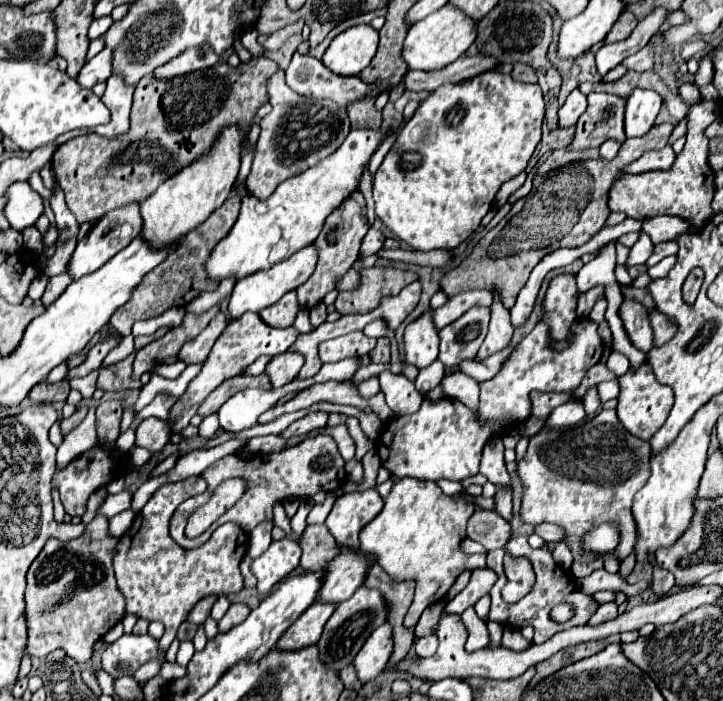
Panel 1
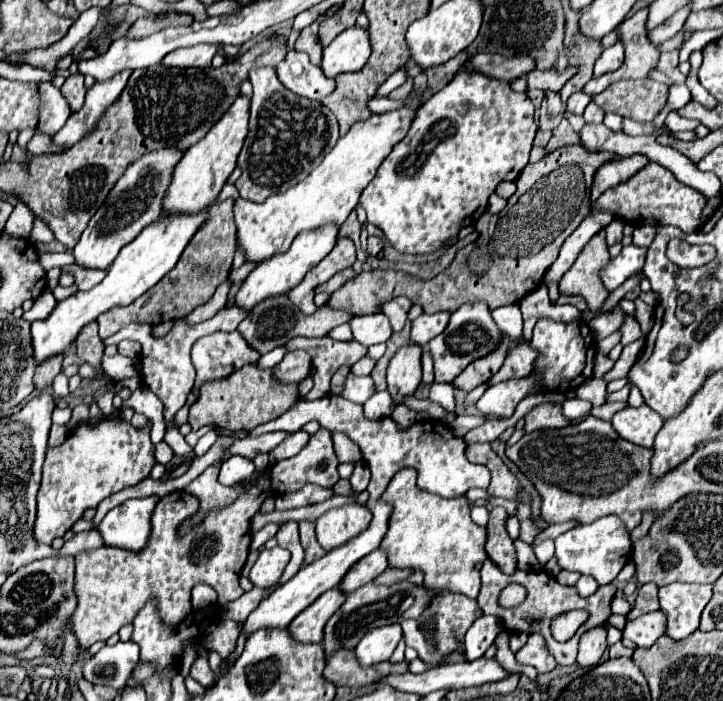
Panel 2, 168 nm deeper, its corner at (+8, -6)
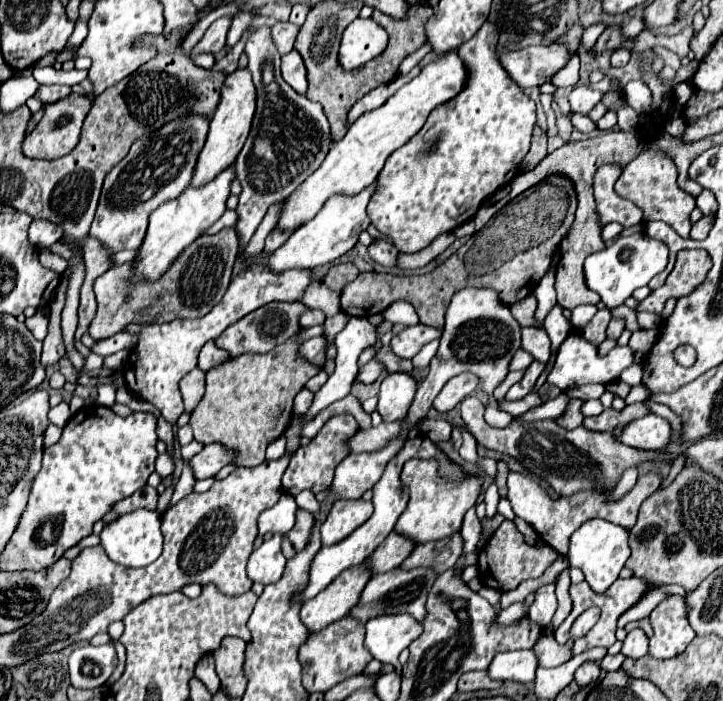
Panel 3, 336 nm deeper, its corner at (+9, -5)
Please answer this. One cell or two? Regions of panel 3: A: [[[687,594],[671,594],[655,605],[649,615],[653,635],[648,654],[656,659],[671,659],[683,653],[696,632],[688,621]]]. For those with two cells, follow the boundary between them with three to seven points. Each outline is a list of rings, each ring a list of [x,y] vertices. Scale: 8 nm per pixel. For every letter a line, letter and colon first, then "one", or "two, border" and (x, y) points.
A: one

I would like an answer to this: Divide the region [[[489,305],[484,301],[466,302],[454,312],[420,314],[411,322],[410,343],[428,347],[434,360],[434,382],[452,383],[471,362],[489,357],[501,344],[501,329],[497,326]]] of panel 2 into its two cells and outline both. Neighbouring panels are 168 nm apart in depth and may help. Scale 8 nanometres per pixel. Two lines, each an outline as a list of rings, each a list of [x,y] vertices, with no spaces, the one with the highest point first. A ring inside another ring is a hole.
[[[484,301],[466,302],[450,313],[445,331],[427,345],[434,360],[434,382],[452,383],[471,362],[489,357],[501,344],[501,329],[497,326],[489,305]]]
[[[450,312],[435,314],[420,314],[411,322],[410,343],[424,349],[436,336],[439,336],[447,328]]]

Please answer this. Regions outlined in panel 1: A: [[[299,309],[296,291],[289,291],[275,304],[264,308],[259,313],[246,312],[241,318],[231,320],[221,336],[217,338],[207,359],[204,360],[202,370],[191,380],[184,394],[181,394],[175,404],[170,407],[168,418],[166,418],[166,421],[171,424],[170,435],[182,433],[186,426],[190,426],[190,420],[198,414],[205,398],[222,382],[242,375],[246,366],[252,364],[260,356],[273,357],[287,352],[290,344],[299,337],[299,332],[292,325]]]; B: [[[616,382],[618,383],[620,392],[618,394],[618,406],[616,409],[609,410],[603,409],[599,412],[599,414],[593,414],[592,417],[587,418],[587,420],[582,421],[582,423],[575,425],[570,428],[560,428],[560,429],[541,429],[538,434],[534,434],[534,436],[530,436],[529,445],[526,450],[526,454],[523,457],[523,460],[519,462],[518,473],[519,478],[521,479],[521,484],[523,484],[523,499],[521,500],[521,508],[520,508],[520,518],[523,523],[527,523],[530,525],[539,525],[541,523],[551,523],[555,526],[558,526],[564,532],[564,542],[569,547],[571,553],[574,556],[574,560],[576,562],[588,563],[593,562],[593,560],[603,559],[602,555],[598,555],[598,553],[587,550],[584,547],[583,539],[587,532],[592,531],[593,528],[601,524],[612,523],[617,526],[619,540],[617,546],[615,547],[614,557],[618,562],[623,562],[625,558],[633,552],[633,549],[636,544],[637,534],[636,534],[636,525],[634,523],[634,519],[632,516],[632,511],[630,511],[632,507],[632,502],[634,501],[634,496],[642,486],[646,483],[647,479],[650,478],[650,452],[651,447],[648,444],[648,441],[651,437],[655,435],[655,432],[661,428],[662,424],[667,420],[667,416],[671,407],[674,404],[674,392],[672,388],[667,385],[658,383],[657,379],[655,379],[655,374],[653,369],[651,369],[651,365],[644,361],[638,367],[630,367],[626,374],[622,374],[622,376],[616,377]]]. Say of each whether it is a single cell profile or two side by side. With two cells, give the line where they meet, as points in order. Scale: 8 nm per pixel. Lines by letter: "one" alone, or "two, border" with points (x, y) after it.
A: two, border (259, 313), (258, 315), (263, 320), (274, 327), (291, 326)
B: two, border (616, 409), (616, 416), (620, 423), (633, 435), (647, 441)

